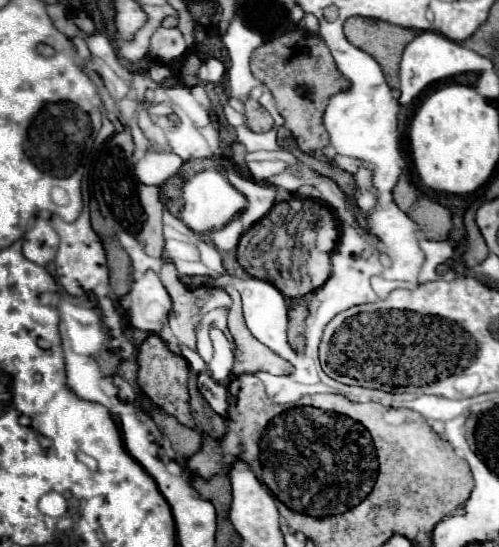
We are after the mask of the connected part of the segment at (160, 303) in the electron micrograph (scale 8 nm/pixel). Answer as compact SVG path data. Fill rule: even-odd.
M145 272L133 280L133 288L121 298L121 306L133 328L157 334L171 312L171 298L155 272Z

